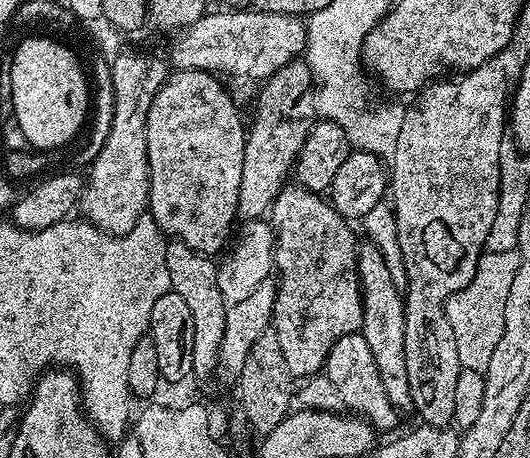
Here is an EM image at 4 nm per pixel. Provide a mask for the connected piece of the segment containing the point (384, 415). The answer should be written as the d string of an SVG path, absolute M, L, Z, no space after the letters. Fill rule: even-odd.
M361 331L349 332L344 338L340 338L340 342L336 342L336 346L332 346L324 365L324 375L340 392L345 407L351 413L365 417L371 428L381 430L397 426L400 413L392 406L392 402L388 402L388 394L384 394L372 350L368 350L368 342L364 342Z

